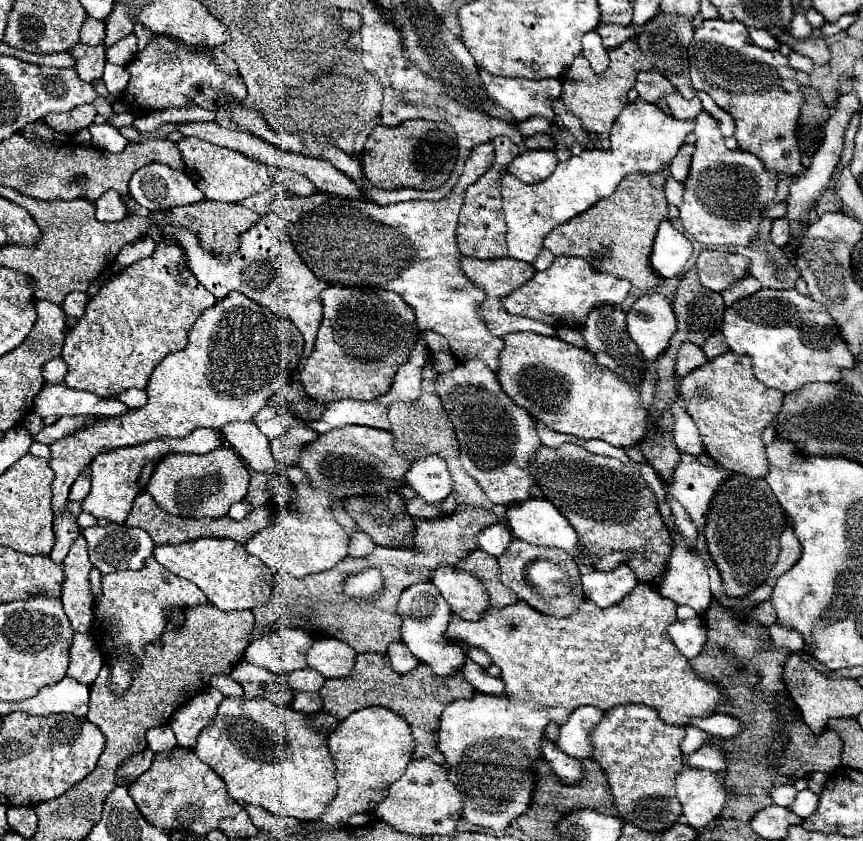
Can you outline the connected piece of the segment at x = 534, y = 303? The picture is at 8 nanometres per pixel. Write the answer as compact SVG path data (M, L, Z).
M557 257L555 263L525 283L521 289L503 297L501 303L507 313L529 317L551 327L571 327L579 329L585 323L585 317L597 305L621 305L631 289L631 283L625 279L615 279L613 275L599 273L585 259L577 257Z

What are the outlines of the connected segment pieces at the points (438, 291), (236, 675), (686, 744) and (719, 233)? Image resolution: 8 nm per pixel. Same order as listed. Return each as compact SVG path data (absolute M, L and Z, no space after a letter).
M483 143L477 145L471 155L465 161L465 169L453 187L453 191L439 201L403 201L395 205L381 207L371 201L355 201L355 199L339 199L331 197L329 201L321 203L317 209L311 213L303 215L297 223L293 223L287 233L295 245L295 251L299 257L305 261L305 265L325 283L329 285L341 285L341 287L379 287L379 289L389 289L395 291L403 297L403 301L415 311L417 317L417 327L419 331L433 329L435 333L443 335L452 349L453 355L459 361L469 361L469 359L481 359L489 369L497 373L497 357L503 349L503 339L493 337L481 321L477 307L481 301L485 301L485 291L473 285L459 267L459 257L461 251L457 249L457 221L459 221L459 211L463 205L463 195L465 189L475 183L491 165L493 165L493 145Z
M241 661L233 671L231 671L231 677L235 679L235 681L259 681L259 683L281 683L281 685L285 685L287 681L281 677L281 675L275 675L275 673L271 673L271 671L265 671L265 669L261 669L261 667L255 667L255 665L251 665L251 663L245 663L245 661Z
M687 725L685 727L685 739L681 741L681 751L683 751L683 755L691 755L691 753L695 753L697 749L701 749L711 739L713 739L711 733L707 733L707 731L699 729L699 727Z
M701 111L695 119L695 153L685 181L685 197L679 207L679 221L687 235L697 243L715 247L749 247L757 239L761 211L773 201L777 191L777 173L767 171L763 163L747 151L729 151L717 121Z

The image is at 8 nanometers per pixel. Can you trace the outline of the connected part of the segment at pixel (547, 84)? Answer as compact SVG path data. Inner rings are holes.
M479 71L485 81L487 93L505 109L513 109L513 117L517 122L538 115L548 120L555 119L553 101L561 97L561 81L559 79L509 79L497 77L485 71Z

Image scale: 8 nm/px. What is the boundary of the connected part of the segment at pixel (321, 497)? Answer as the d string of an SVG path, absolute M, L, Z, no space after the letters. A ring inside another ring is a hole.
M345 425L341 429L333 429L325 435L319 435L311 445L301 449L297 467L305 473L307 481L295 485L295 497L291 503L287 503L287 505L273 505L273 501L269 503L269 507L273 509L275 521L273 521L273 525L255 533L251 537L251 541L245 543L245 551L259 557L273 573L285 571L285 573L291 573L293 577L305 577L311 573L321 573L321 571L333 569L347 555L349 537L343 531L343 527L335 521L331 503L335 499L347 499L347 497L357 497L357 495L365 495L365 493L375 493L381 497L381 495L389 495L389 491L401 489L403 485L407 485L405 473L411 469L411 461L405 461L401 457L401 453L397 453L393 449L393 435L389 431L381 431L381 429L373 429L373 427Z

